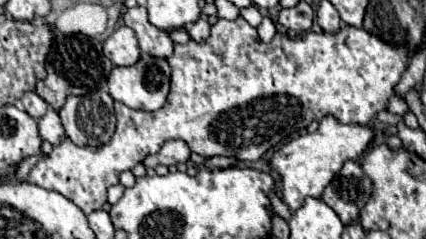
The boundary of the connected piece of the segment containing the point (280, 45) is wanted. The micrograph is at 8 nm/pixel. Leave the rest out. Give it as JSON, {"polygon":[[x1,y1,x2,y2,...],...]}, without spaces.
{"polygon":[[242,17,234,21,218,19,210,27,210,37,204,43,190,41,186,45,174,47,174,53,168,59,168,65,172,69,172,89,168,95,168,103,162,109,142,113,122,103,114,103,118,123,108,145,78,147,66,137,60,145,52,149,50,155,24,159,18,165,16,177,18,181,28,181,44,189,58,191,88,215,102,209,102,205,106,203,108,187,118,183,122,171,142,163,146,155,156,153,162,143,170,139,186,141,194,153,204,157,226,155,240,161,258,161,270,147,306,129,312,121,322,121,326,115,332,115,338,123,366,125,378,111,386,109,388,99,394,95,394,85,400,81,402,73,408,67,408,59,410,49,406,43,386,43,378,35,364,31,362,27,342,25,336,33,308,31,306,37,276,33,270,43,262,43,256,29,250,27]]}

